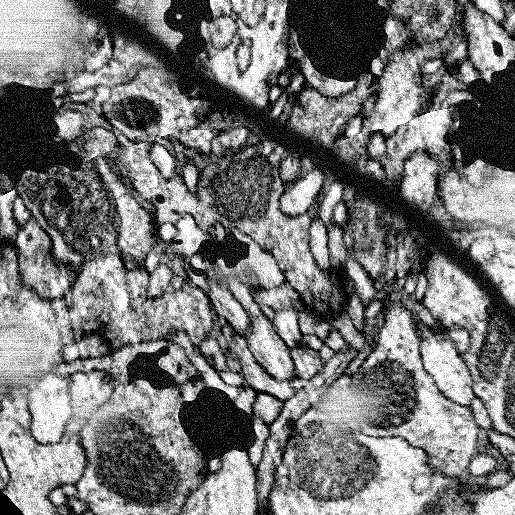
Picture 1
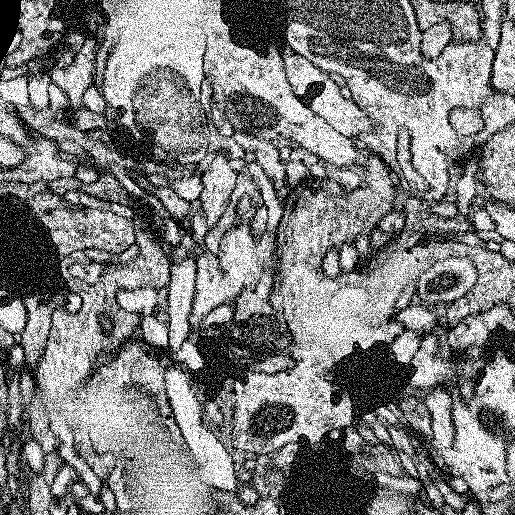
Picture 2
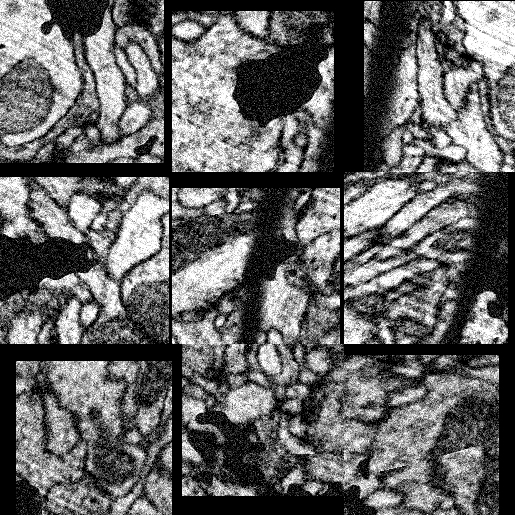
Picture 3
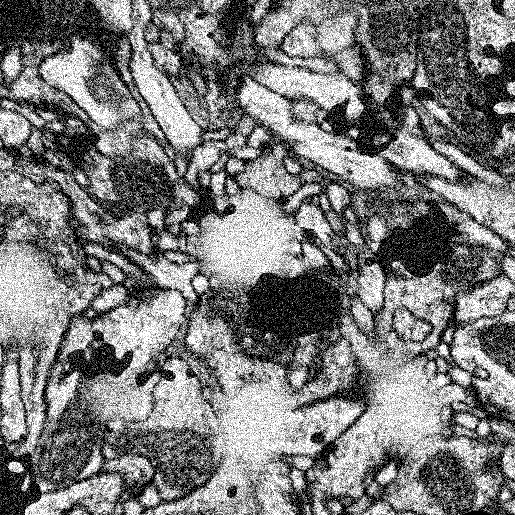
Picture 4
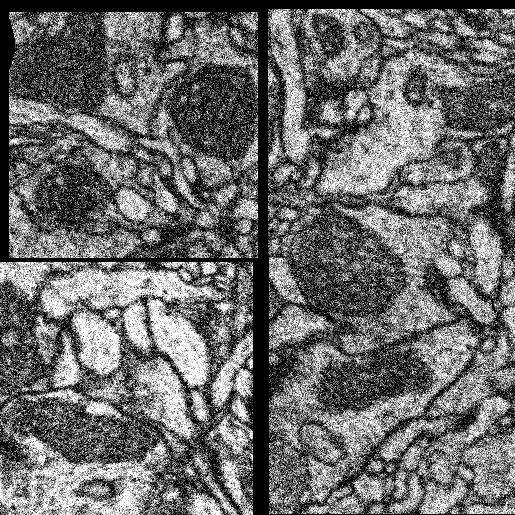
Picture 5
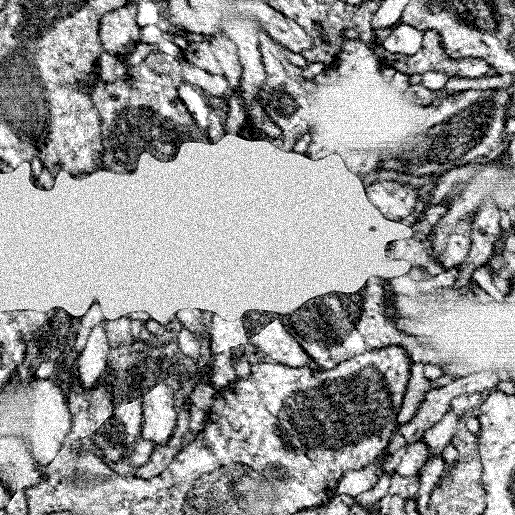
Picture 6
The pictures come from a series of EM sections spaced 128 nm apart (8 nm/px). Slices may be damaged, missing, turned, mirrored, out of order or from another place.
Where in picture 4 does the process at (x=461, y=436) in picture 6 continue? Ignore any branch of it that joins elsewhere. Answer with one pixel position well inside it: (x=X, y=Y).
(x=455, y=478)

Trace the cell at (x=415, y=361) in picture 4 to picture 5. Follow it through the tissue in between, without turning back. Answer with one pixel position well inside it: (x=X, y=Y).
(x=392, y=449)

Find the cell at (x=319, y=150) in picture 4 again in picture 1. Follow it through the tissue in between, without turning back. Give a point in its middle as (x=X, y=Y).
(x=391, y=396)

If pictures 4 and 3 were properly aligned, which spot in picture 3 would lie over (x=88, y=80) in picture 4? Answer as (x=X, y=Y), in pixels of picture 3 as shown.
(x=34, y=96)

